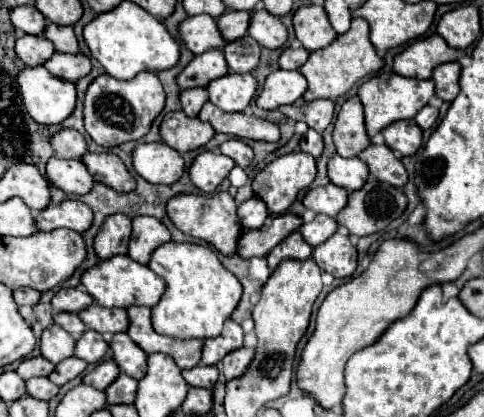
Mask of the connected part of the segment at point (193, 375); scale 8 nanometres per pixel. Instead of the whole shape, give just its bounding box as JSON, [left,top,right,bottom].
[184,364,218,388]

